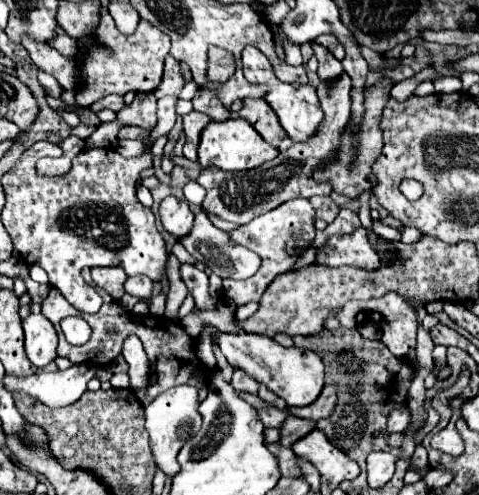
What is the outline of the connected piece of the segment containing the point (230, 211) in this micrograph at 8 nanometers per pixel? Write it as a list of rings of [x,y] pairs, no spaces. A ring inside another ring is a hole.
[[[343,74],[341,80],[333,86],[325,86],[323,82],[317,88],[317,96],[321,100],[321,108],[325,110],[325,122],[321,124],[321,130],[317,132],[317,138],[313,142],[293,144],[285,152],[281,152],[275,160],[265,162],[265,166],[259,166],[257,170],[243,170],[243,172],[223,172],[223,170],[203,170],[201,176],[195,180],[207,190],[207,196],[203,200],[203,210],[217,214],[223,220],[235,222],[235,224],[247,224],[253,218],[281,206],[287,200],[293,198],[311,198],[317,194],[329,196],[331,184],[329,182],[317,182],[313,174],[325,166],[327,162],[333,162],[337,156],[337,150],[341,146],[341,136],[345,132],[345,126],[349,122],[351,114],[351,98],[349,98],[351,82],[349,76]]]

